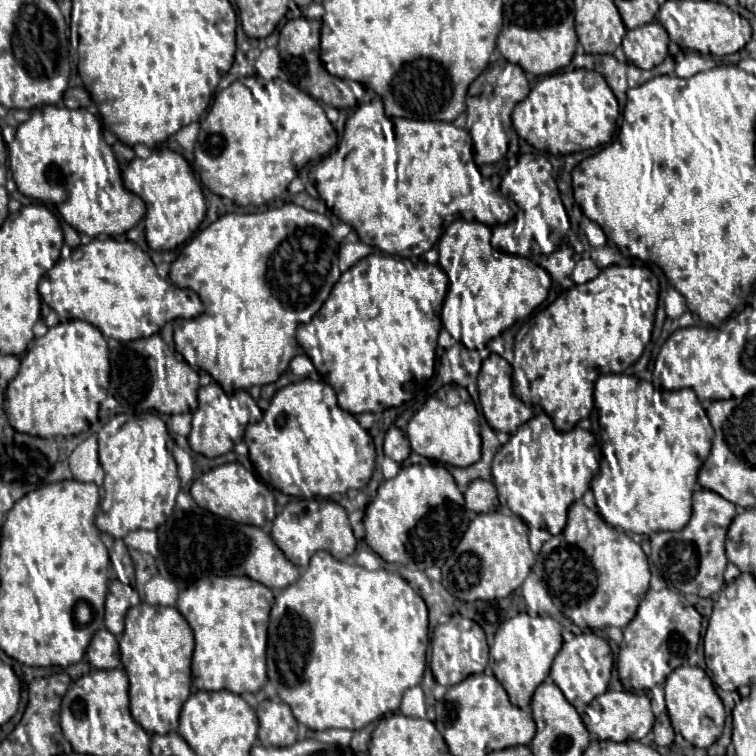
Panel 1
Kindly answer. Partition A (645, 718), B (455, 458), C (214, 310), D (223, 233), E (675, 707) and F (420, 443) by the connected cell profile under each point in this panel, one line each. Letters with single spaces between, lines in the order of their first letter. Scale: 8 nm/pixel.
A
B F
C D
E

